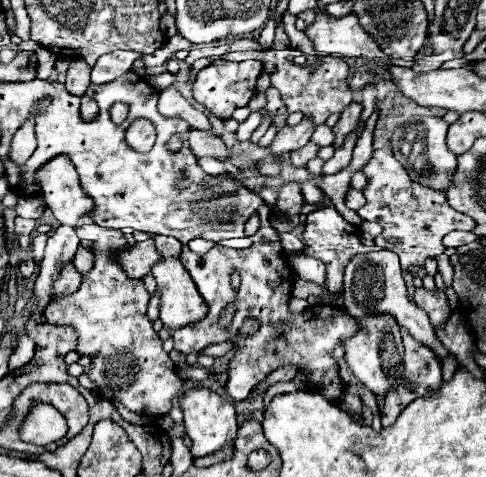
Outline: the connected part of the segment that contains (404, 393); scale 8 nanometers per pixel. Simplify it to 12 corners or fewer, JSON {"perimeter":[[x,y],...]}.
{"perimeter":[[404,328],[404,380],[386,394],[382,426],[442,386],[440,360]]}

